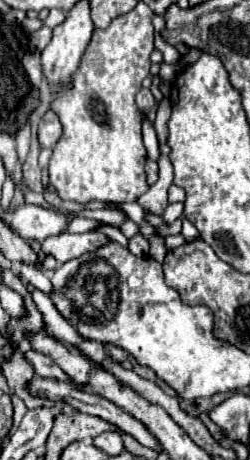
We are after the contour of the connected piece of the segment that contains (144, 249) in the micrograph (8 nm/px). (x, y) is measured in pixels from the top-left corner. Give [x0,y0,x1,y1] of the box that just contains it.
[128,234,149,257]

